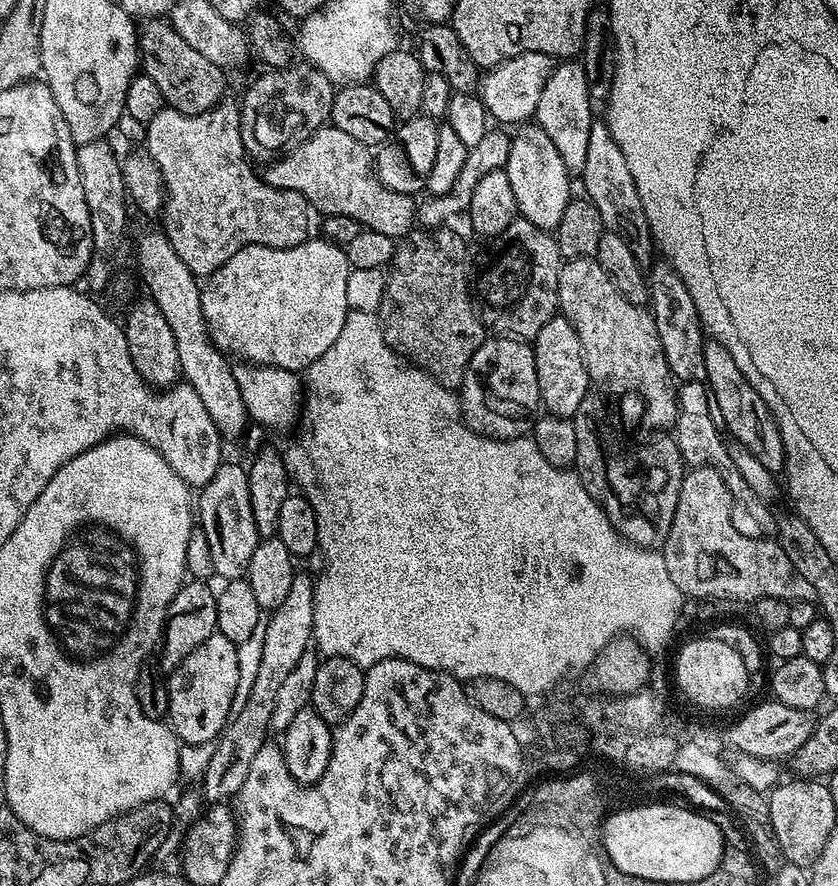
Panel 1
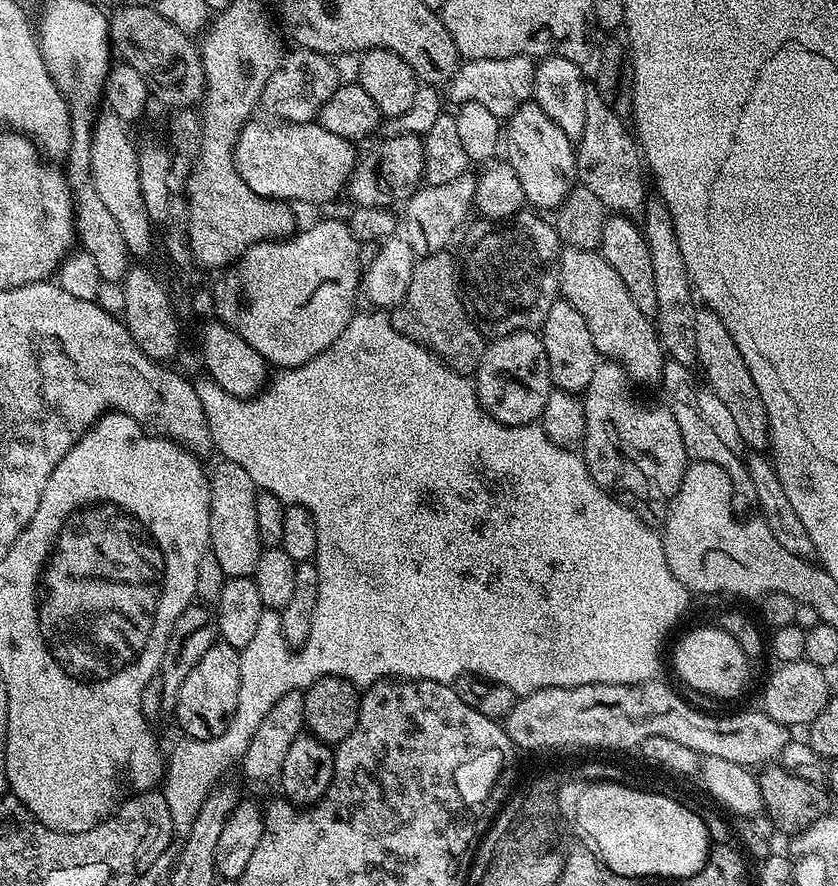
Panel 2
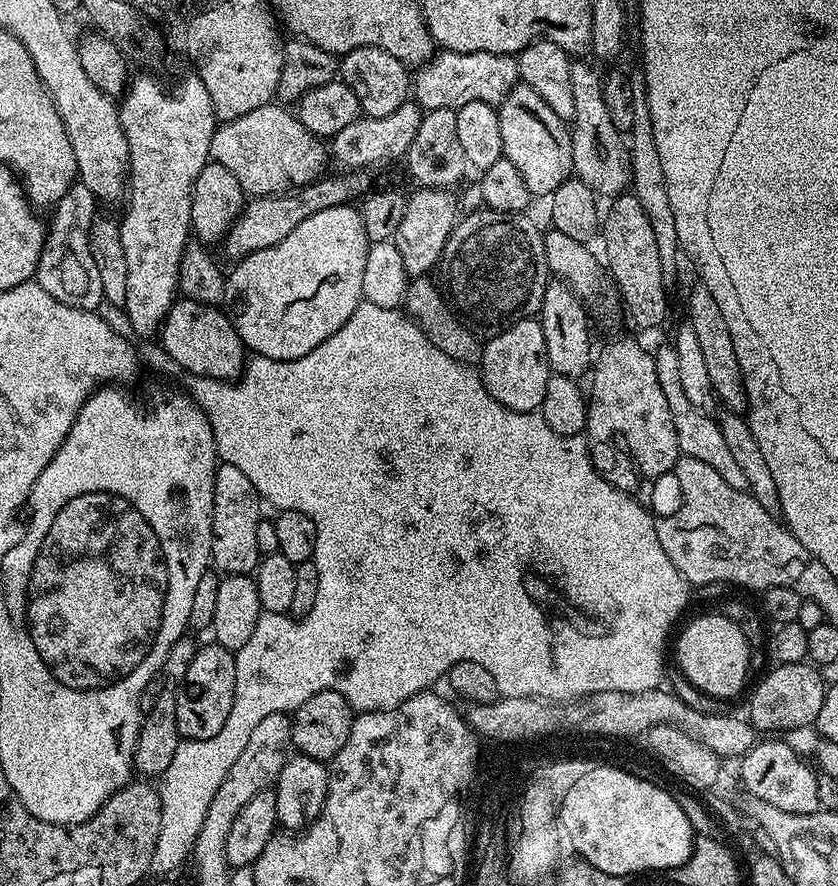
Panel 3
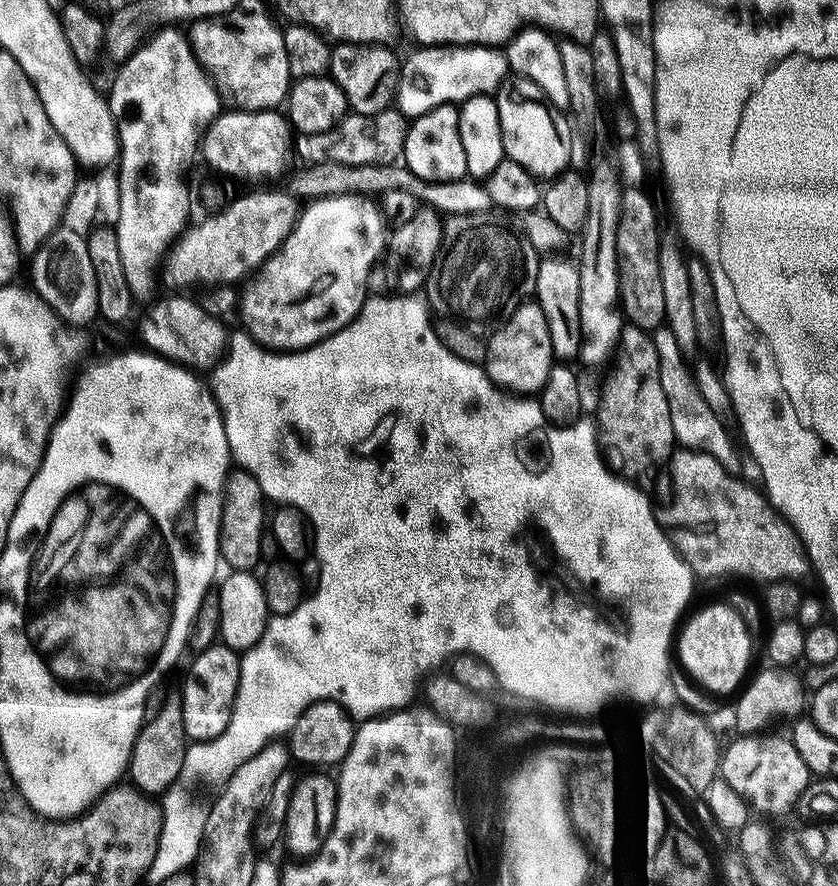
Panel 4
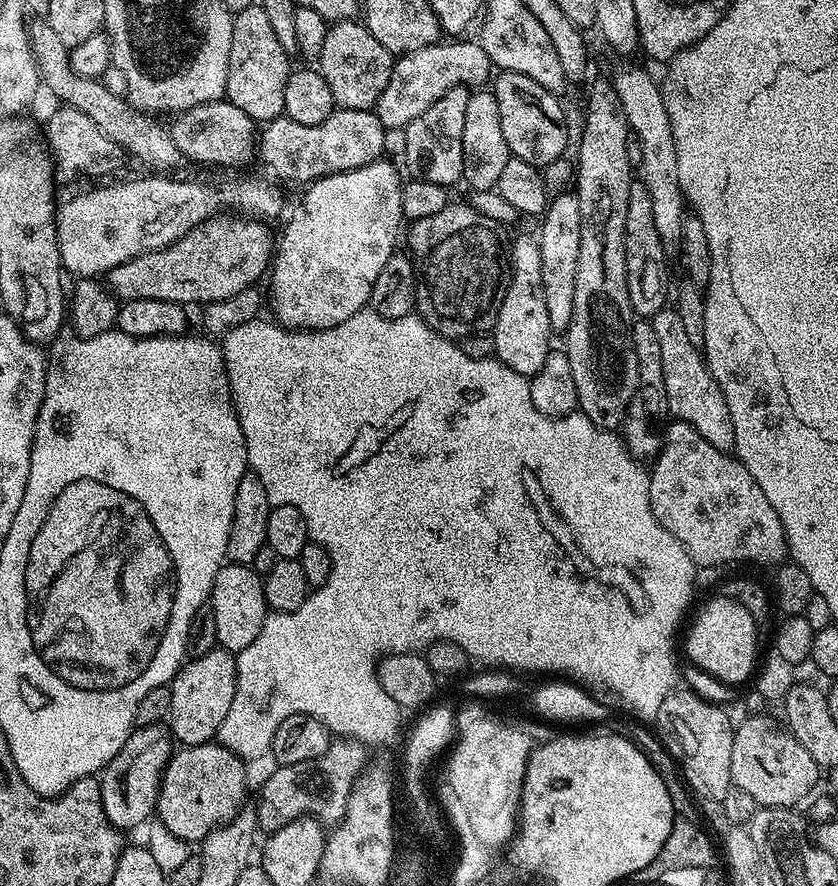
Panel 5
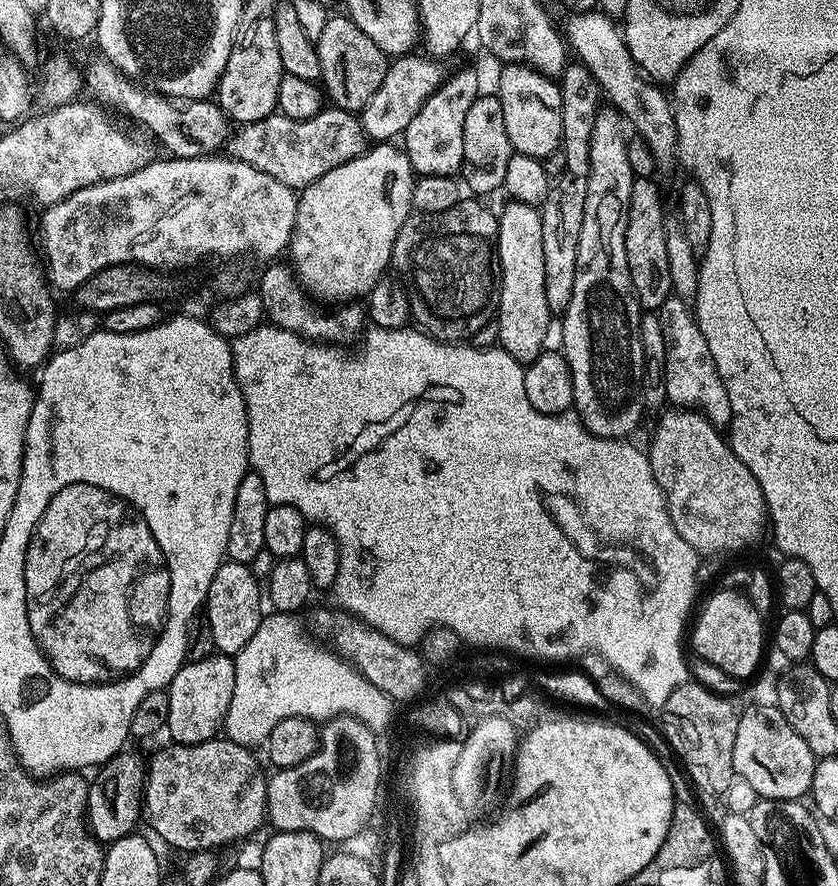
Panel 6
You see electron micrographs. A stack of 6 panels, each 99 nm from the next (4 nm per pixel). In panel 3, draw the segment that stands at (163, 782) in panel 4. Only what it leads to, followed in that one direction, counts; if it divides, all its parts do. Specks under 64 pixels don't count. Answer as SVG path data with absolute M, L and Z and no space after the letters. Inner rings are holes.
M185 634L180 637L178 642L174 642L174 646L170 646L170 654L166 658L162 669L162 687L158 702L154 702L154 710L150 710L150 714L146 714L140 721L140 733L136 739L136 751L134 753L134 768L137 773L140 772L141 777L159 778L164 775L166 766L170 766L171 760L174 758L174 750L178 750L178 746L182 742L180 731L178 730L178 702L176 694L180 691L180 685L186 678L186 670L190 670L190 662L194 662L197 641L191 640L191 635Z

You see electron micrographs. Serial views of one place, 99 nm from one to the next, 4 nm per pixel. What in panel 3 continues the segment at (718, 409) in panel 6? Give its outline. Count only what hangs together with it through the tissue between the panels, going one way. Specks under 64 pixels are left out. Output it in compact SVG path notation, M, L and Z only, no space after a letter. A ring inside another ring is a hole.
M672 346L655 349L654 359L658 370L658 386L662 386L662 394L666 394L666 402L670 405L670 414L674 418L674 430L678 434L678 446L683 455L690 458L698 458L698 462L706 462L706 466L714 466L730 486L739 492L748 491L748 479L742 474L738 461L730 455L730 446L722 438L722 430L719 423L709 413L696 408L686 398L682 390L681 375L678 374L678 354Z

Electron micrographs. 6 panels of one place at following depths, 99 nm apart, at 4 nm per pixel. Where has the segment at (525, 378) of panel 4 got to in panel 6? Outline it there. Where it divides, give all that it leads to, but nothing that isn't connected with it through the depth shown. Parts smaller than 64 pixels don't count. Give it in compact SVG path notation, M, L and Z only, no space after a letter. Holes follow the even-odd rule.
M508 202L505 205L498 212L498 311L494 318L500 327L499 347L516 360L531 362L545 351L544 339L548 336L550 319L542 262L542 218L537 209L525 204Z

